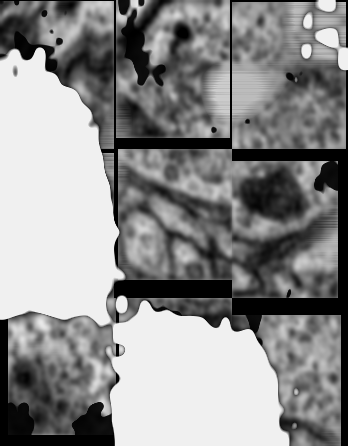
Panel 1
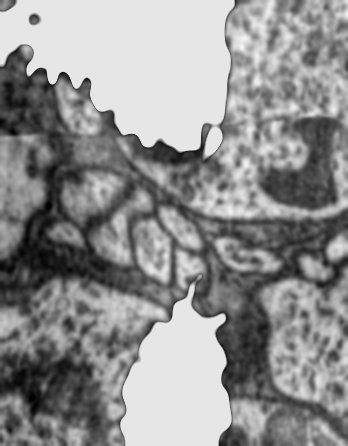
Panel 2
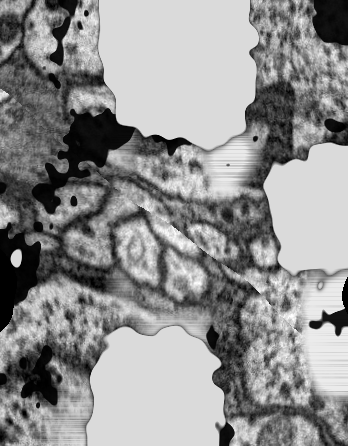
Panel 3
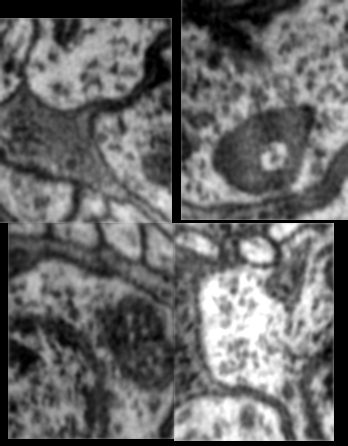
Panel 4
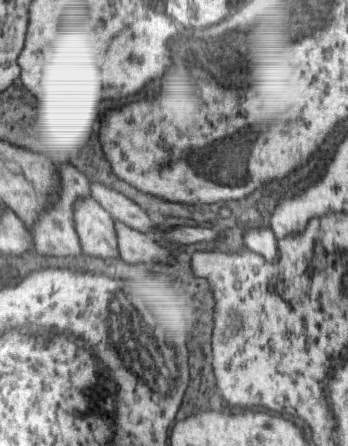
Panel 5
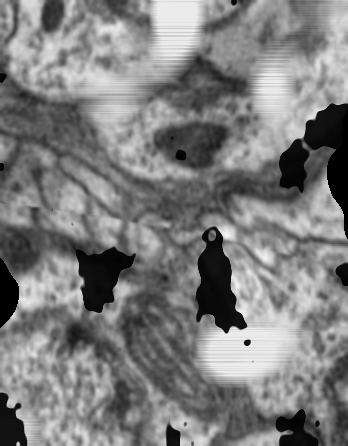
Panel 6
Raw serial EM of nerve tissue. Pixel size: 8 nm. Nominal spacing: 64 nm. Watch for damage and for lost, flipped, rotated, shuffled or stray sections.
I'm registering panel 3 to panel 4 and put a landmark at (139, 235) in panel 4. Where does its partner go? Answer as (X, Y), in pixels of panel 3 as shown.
(145, 250)

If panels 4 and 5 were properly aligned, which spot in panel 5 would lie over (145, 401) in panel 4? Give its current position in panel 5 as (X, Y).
(150, 395)

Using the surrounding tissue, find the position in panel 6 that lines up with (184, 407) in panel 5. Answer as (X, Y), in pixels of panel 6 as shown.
(227, 423)

